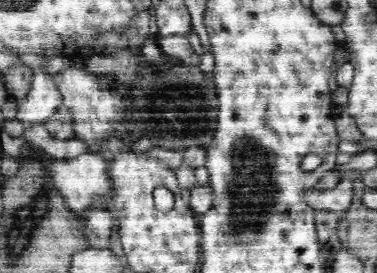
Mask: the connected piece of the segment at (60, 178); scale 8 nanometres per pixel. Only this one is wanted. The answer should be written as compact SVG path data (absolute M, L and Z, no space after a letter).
M88 151L80 152L71 159L52 159L48 166L48 178L51 180L51 187L56 188L56 192L61 192L73 212L81 212L93 202L103 202L114 192L108 177L107 161L99 155L89 154Z

